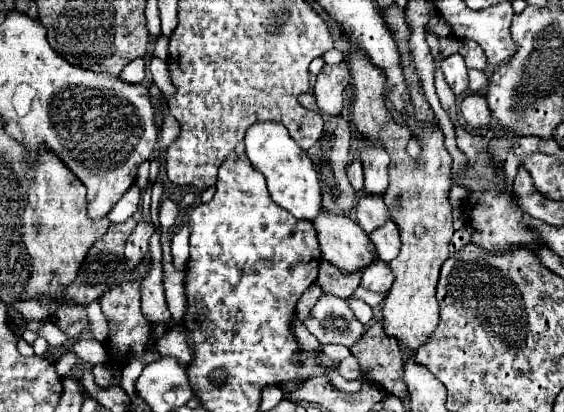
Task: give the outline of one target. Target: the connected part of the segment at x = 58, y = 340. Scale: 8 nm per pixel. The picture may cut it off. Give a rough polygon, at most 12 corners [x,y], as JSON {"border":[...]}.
{"border":[[49,320],[41,324],[39,336],[49,346],[63,346],[67,336]]}

